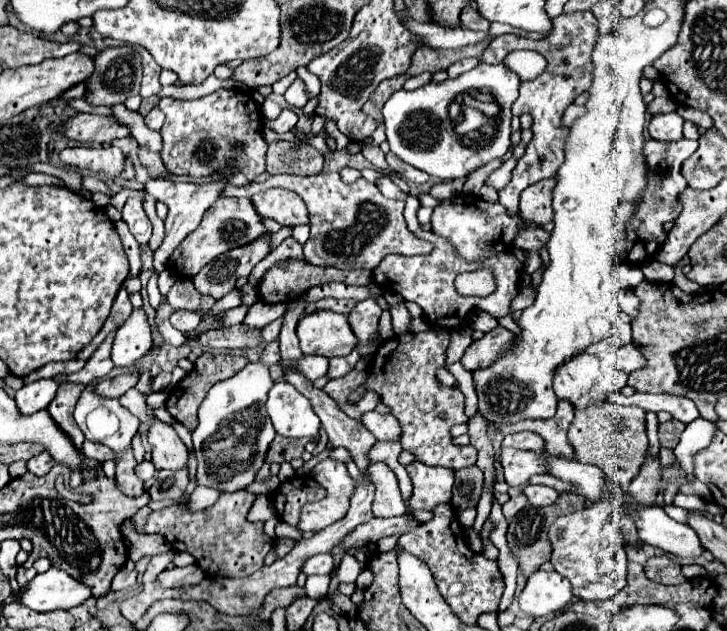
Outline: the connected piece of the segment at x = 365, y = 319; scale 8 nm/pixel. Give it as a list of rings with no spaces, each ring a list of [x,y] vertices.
[[[375,299],[359,301],[353,307],[353,311],[349,313],[349,325],[361,343],[365,343],[369,335],[373,335],[373,331],[379,325],[379,317],[381,317],[381,307],[375,303]]]

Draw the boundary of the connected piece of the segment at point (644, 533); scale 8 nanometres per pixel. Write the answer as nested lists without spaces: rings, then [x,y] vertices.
[[[653,505],[651,511],[645,509],[635,521],[639,539],[681,559],[697,559],[705,553],[703,543],[697,533],[687,523],[673,521],[663,507]]]

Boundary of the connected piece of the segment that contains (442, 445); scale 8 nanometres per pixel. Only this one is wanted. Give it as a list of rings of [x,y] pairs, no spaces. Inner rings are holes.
[[[435,331],[405,333],[383,341],[369,367],[371,379],[367,387],[377,391],[381,401],[391,407],[391,415],[397,417],[402,429],[403,450],[413,453],[421,463],[457,471],[475,465],[477,449],[473,445],[453,445],[451,427],[467,423],[469,417],[465,415],[465,395],[461,389],[445,387],[437,381],[437,369],[445,367],[447,345],[449,335],[439,335]]]

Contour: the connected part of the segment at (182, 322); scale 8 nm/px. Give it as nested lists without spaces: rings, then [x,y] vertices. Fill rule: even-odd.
[[[175,311],[171,315],[171,325],[175,329],[179,329],[181,333],[189,333],[189,331],[195,331],[201,323],[201,315],[195,313],[195,311]]]

